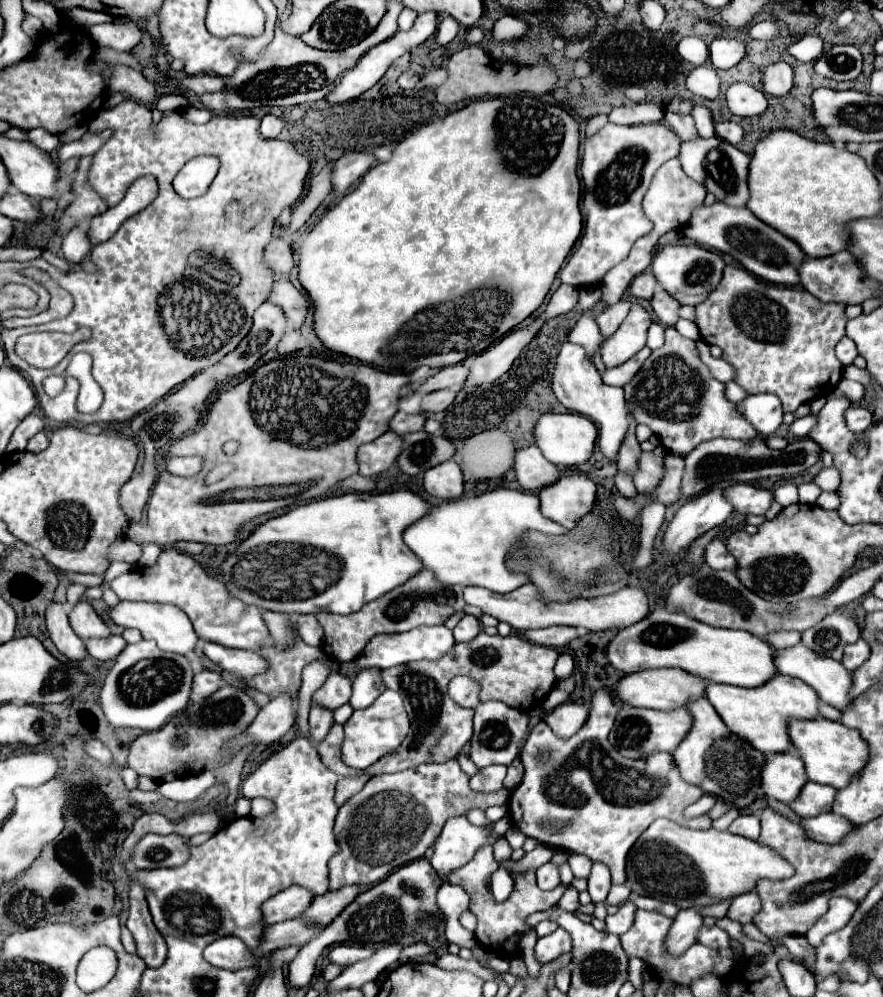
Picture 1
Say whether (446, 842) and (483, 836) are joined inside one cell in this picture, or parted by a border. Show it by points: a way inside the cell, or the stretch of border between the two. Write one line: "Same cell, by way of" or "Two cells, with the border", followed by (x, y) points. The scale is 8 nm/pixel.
Same cell, by way of (449, 843), (456, 835)

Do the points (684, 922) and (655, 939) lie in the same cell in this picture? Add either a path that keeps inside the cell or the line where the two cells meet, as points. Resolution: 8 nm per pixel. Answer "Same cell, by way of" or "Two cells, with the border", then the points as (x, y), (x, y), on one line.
Two cells, with the border (673, 918), (673, 925), (671, 925), (671, 930), (666, 938), (669, 953), (672, 956), (682, 955), (691, 945), (697, 942)

